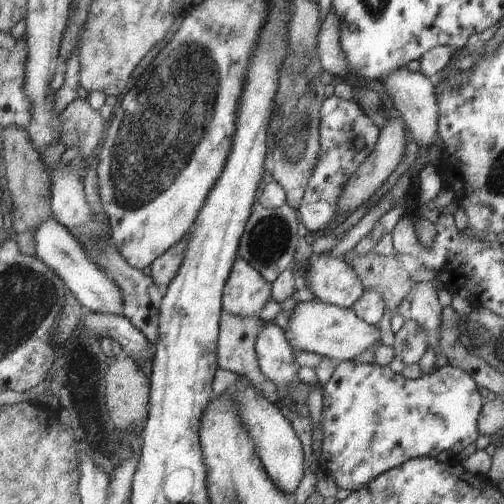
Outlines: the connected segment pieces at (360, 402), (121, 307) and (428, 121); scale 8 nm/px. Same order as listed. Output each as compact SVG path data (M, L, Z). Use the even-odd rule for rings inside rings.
M338 361L334 365L331 378L321 388L323 438L319 445L319 468L333 478L337 488L347 488L351 491L409 459L435 458L443 450L450 450L453 455L458 456L465 446L475 442L478 436L477 417L485 402L479 395L479 387L471 377L449 365L412 380L393 373L387 365Z
M51 217L37 228L36 245L37 256L55 269L83 306L99 314L125 314L125 299L120 284L87 255L84 245L75 240L73 234L58 220Z
M402 67L391 72L387 78L383 78L380 82L411 132L412 140L415 140L416 146L429 148L435 142L435 136L438 134L438 103L434 97L434 87L431 80L419 72Z

